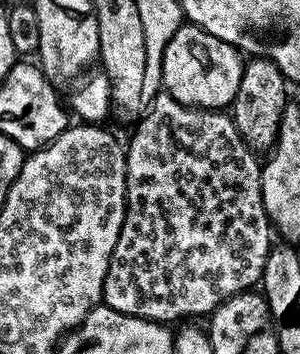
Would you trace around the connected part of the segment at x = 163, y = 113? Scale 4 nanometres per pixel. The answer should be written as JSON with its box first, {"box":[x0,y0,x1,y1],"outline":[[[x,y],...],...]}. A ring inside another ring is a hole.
{"box":[102,92,273,324],"outline":[[[164,92],[160,93],[151,103],[151,109],[139,119],[134,130],[135,135],[132,136],[131,143],[126,143],[125,146],[127,155],[127,207],[123,213],[121,232],[117,236],[113,256],[109,260],[109,268],[103,285],[102,305],[127,314],[130,318],[148,318],[150,322],[164,324],[175,324],[180,320],[199,320],[202,314],[203,317],[210,316],[224,300],[232,298],[235,294],[250,291],[260,281],[266,258],[273,245],[273,227],[267,221],[267,213],[263,207],[263,197],[261,196],[260,159],[255,159],[258,158],[256,151],[248,148],[241,140],[230,113],[187,107]]]}

